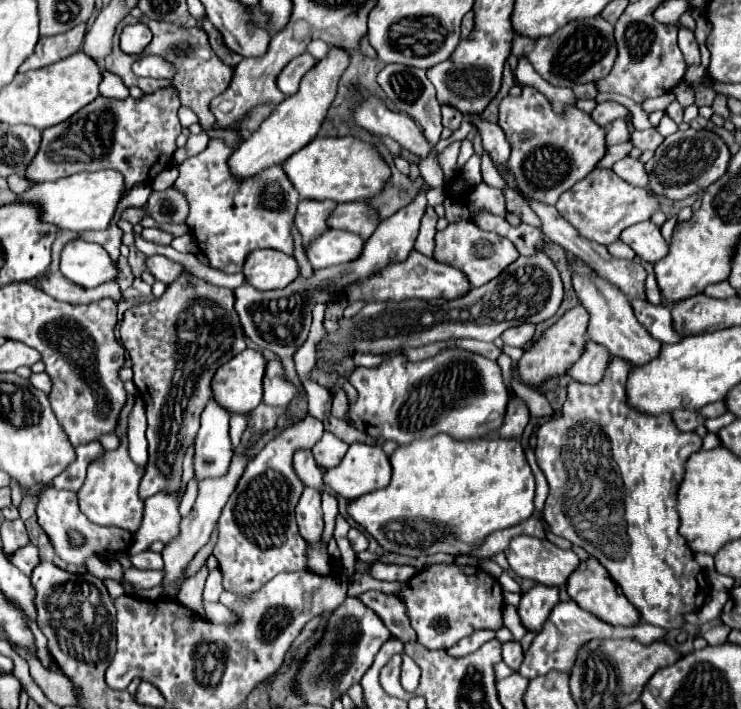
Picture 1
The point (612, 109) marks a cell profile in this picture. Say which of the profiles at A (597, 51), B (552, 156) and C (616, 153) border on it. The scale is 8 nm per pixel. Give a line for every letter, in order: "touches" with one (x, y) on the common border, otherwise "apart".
A: apart
B: touches (597, 123)
C: apart

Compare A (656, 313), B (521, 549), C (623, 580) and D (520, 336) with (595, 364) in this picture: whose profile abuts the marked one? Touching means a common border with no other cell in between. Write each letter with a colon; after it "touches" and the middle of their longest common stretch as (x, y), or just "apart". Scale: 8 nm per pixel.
A: apart
B: apart
C: touches (596, 382)
D: apart

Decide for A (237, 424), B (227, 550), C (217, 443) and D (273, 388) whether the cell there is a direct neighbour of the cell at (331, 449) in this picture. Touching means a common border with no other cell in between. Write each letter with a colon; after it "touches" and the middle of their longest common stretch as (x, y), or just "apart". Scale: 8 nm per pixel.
A: apart
B: touches (317, 441)
C: apart
D: apart

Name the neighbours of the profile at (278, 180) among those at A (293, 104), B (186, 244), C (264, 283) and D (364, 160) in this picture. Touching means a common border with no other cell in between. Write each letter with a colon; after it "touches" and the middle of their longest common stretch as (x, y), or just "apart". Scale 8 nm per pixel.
A: touches (248, 176)
B: touches (196, 241)
C: touches (265, 248)
D: touches (291, 181)

